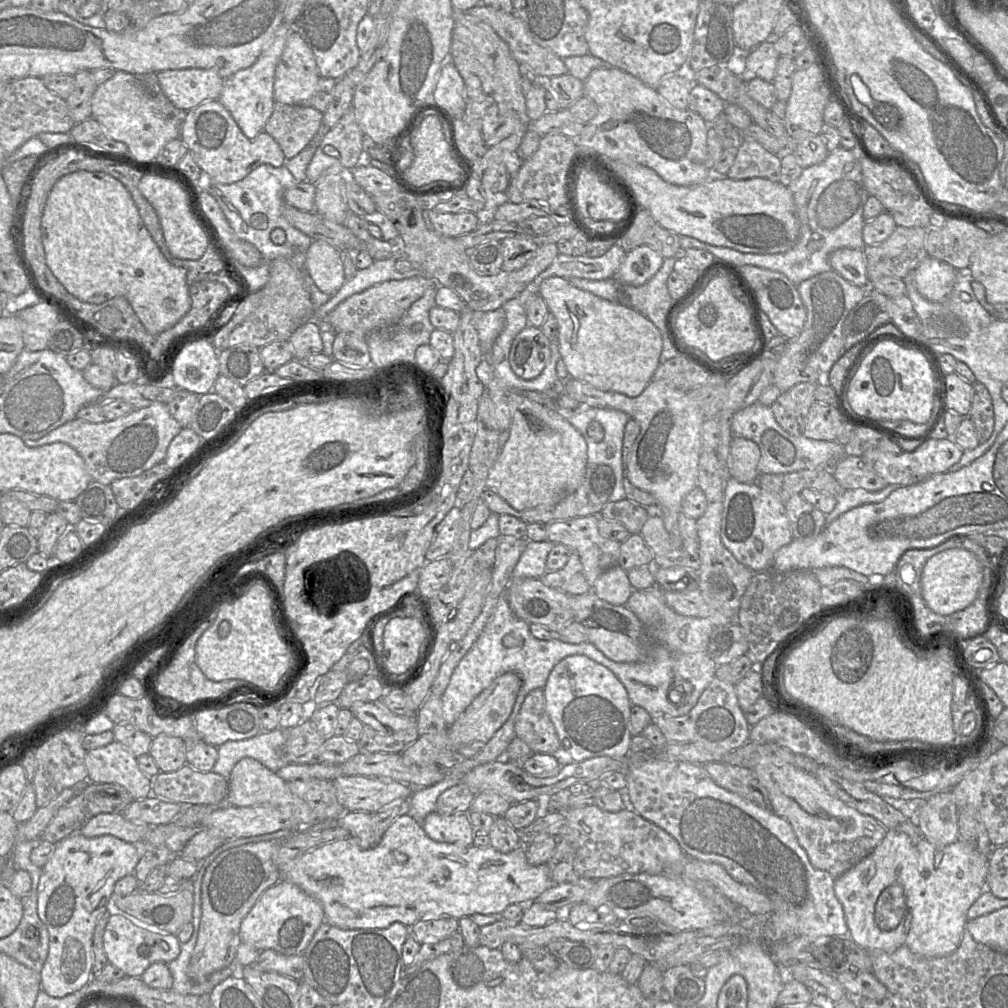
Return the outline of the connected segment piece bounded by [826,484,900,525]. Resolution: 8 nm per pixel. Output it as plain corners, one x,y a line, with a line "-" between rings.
887,485
879,491
867,491
862,488
846,490
837,498
837,504
832,512
826,515
827,525
837,519
845,512
869,503
878,503
884,501
899,485

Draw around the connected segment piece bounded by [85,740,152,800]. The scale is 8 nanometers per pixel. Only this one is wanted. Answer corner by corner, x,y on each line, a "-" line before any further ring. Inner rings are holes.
115,740
106,746
87,751
85,765
89,782
119,784
134,800
152,794
152,778
140,770
137,757

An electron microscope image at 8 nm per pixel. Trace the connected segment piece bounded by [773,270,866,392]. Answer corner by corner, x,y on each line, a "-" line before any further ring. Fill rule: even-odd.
830,270
804,280
797,290
806,310
806,320
799,336
790,340
785,353
777,359
773,384
781,392
803,383
819,383
836,361
845,353
843,324
848,313
865,296
866,291
845,280
837,272

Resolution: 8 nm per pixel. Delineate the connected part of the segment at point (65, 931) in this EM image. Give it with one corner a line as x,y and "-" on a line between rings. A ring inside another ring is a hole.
73,831
56,847
47,863
37,886
37,913
47,929
49,952
40,972
41,990
49,996
61,998
80,991
93,976
93,935
99,917
108,909
115,883
128,874
133,874
140,860
134,843
112,835
88,838
79,831

